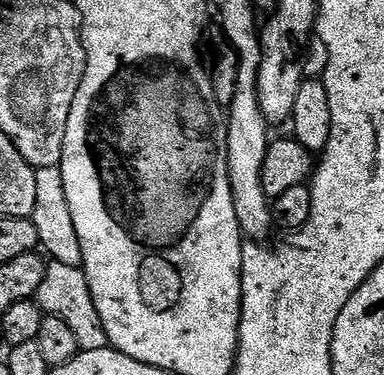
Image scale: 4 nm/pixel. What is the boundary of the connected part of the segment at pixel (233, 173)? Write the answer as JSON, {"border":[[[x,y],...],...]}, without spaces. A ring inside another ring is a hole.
{"border":[[[256,54],[243,59],[249,68],[244,68],[243,73],[238,74],[235,97],[227,105],[227,165],[229,166],[229,180],[231,181],[231,193],[235,205],[235,217],[241,226],[241,234],[249,241],[265,241],[269,230],[274,230],[273,209],[271,201],[265,196],[265,190],[261,184],[261,170],[263,161],[267,157],[267,149],[271,142],[270,124],[266,123],[263,113],[259,109],[259,97],[257,96],[257,64]]]}

